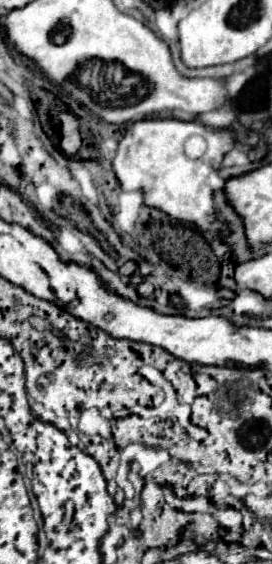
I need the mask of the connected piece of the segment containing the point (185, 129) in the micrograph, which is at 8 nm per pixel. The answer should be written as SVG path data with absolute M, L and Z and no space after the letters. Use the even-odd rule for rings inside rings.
M143 119L135 121L119 141L113 157L113 171L123 191L143 191L145 205L161 209L177 221L189 221L203 231L221 233L225 223L217 217L213 205L211 175L217 173L221 155L235 145L229 131L211 131L197 121L179 119ZM201 135L207 139L207 151L199 159L189 159L183 151L187 137Z

